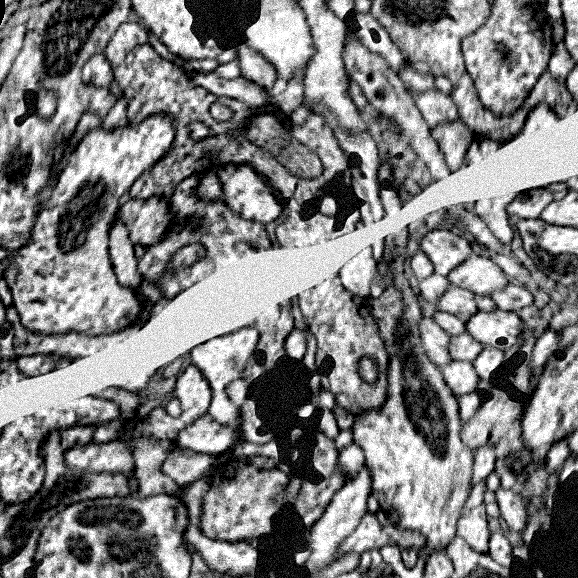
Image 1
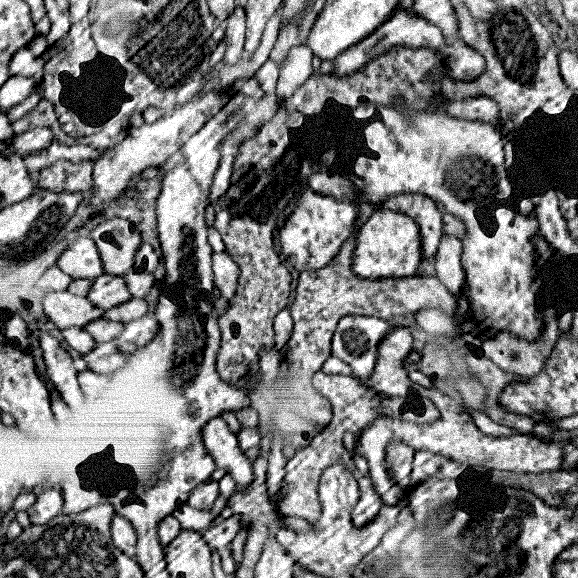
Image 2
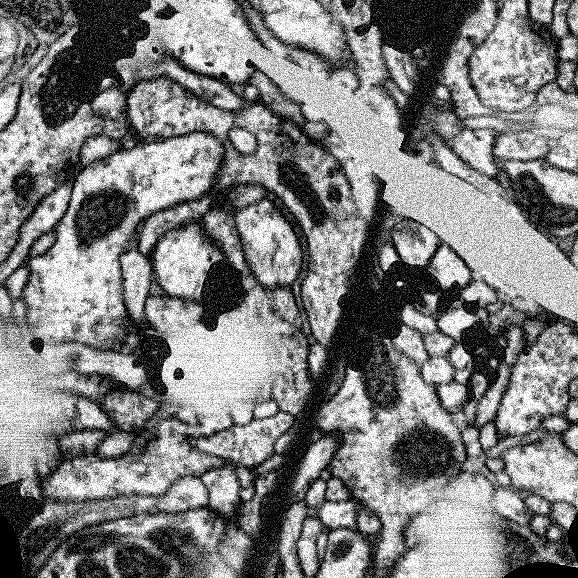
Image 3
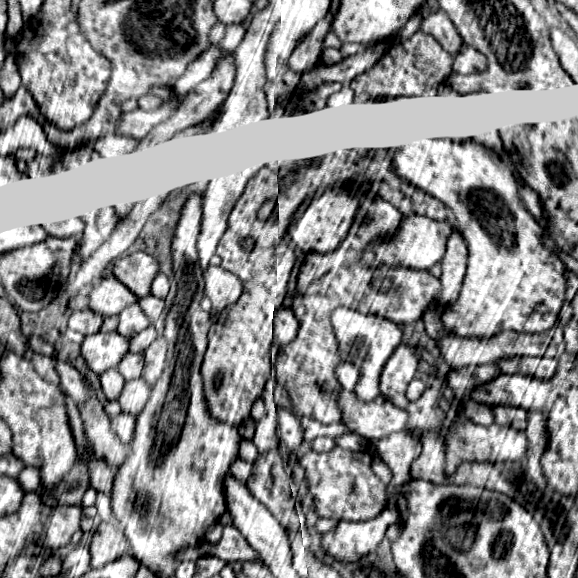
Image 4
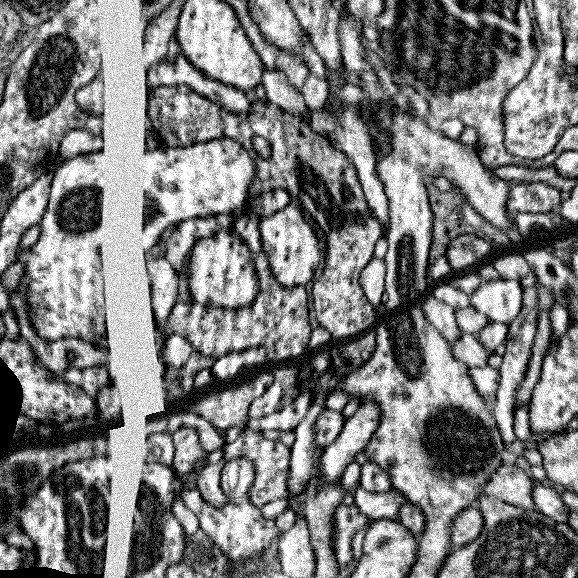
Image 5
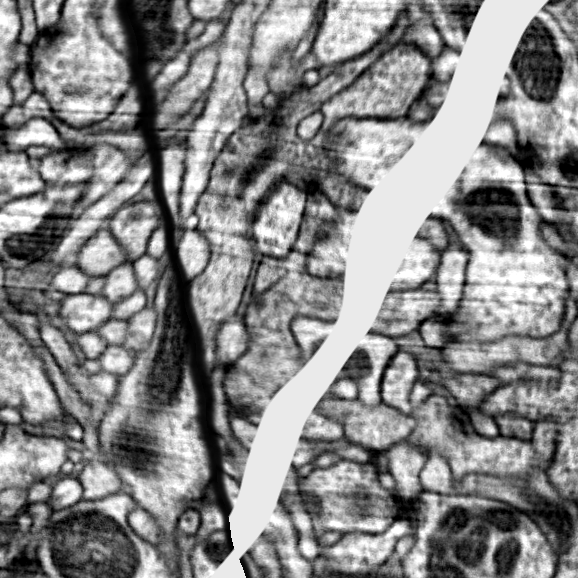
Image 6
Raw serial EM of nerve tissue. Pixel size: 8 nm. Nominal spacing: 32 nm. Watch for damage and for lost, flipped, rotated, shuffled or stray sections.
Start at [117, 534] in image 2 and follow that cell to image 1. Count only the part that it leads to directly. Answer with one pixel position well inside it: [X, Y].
[438, 566]

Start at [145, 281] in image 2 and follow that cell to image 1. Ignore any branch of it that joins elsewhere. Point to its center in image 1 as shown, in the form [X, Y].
[430, 287]

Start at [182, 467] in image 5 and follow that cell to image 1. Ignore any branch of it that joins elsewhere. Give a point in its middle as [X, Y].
[183, 466]

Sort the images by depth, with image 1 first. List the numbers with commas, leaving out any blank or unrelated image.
1, 4, 6, 3, 5, 2

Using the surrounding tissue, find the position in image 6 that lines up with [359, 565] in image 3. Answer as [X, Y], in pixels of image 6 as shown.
[197, 569]

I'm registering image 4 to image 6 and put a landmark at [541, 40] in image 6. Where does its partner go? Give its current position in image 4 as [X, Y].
[513, 20]

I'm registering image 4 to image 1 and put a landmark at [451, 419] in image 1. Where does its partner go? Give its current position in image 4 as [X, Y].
[143, 437]

